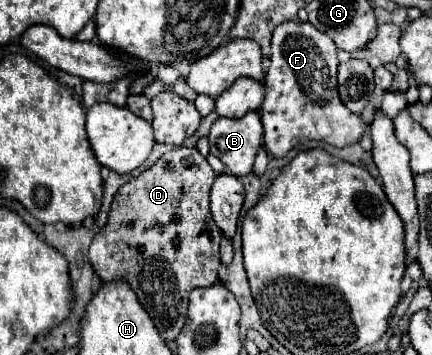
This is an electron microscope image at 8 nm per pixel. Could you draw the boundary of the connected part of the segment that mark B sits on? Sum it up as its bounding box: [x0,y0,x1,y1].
[208,112,262,176]

